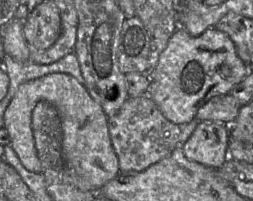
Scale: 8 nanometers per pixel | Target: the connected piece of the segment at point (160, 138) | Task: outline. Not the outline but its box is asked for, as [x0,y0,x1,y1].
[108,94,181,171]

